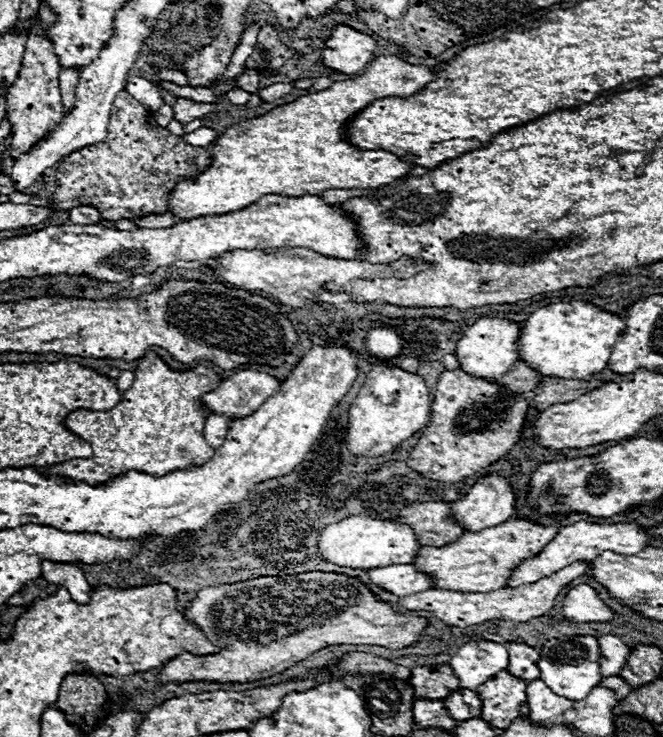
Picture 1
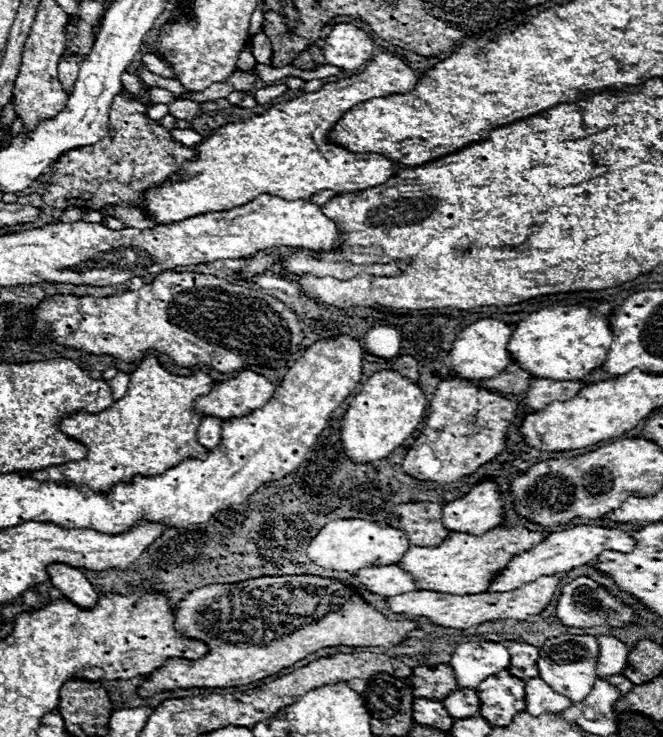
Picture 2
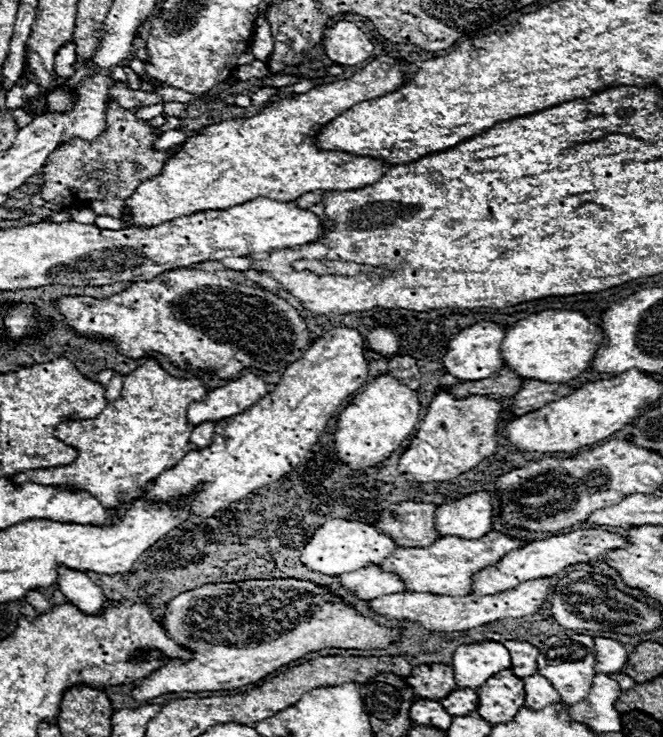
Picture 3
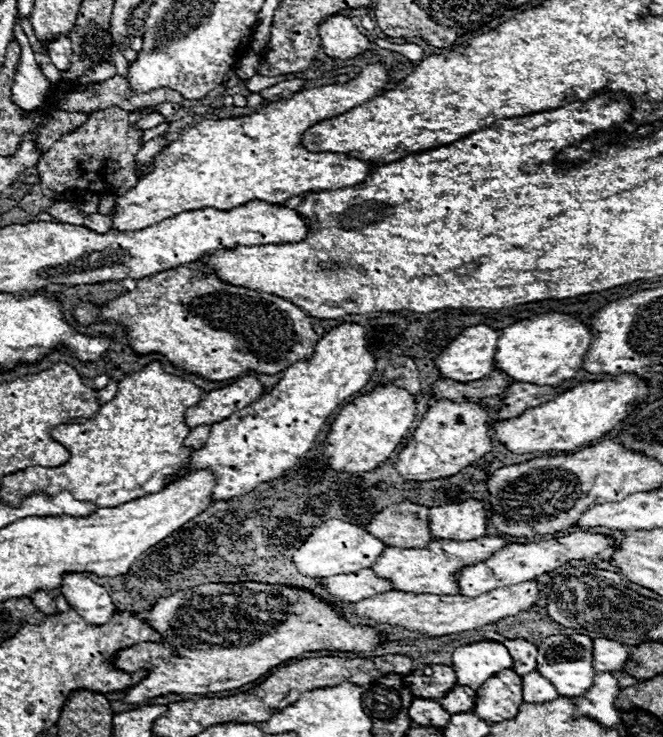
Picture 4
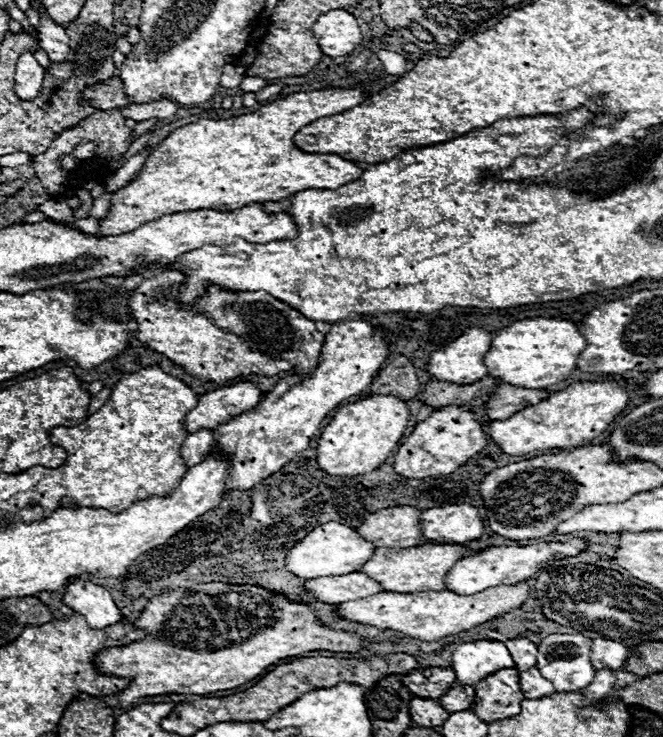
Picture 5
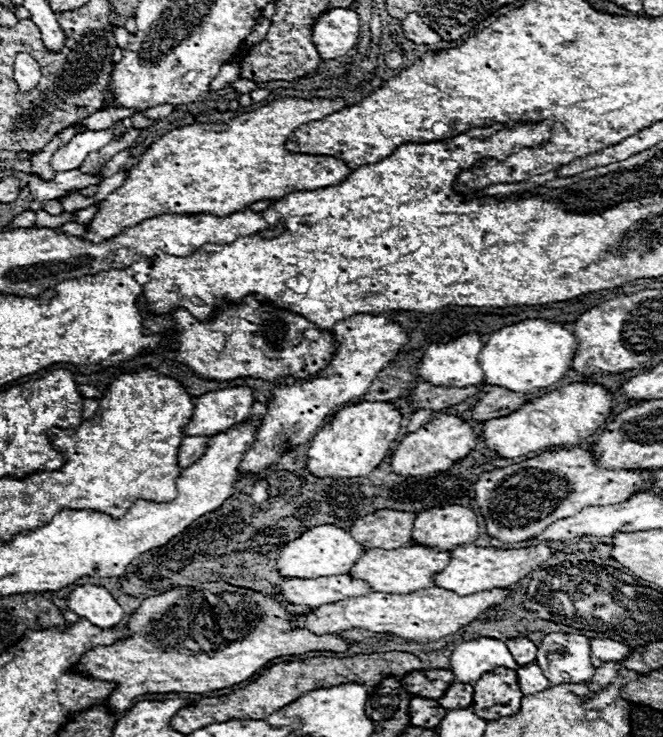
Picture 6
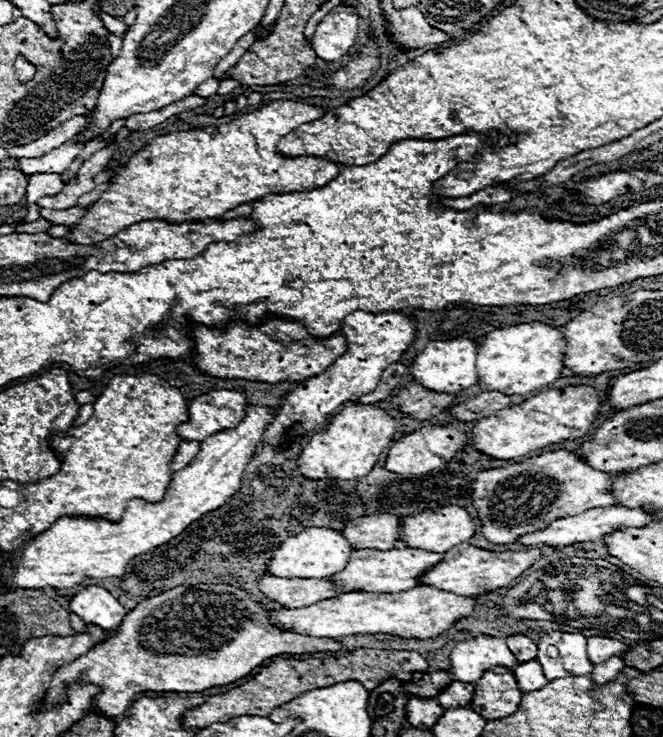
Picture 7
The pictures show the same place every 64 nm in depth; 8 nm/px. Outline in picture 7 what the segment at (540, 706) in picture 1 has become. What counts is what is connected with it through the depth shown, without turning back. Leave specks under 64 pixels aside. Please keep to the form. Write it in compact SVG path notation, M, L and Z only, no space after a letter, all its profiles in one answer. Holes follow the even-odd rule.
M538 660L520 662L516 668L512 668L512 672L516 672L516 682L520 684L522 692L532 692L532 690L548 684L548 680L544 676L544 670L542 670Z

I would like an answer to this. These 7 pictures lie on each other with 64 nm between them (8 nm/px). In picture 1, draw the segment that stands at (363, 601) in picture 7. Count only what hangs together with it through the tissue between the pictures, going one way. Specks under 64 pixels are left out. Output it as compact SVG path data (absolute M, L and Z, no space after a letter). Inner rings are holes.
M572 564L572 568L562 568L560 572L546 576L544 580L538 580L536 584L524 584L524 588L500 588L494 592L450 592L450 590L426 590L412 596L398 598L398 606L406 610L426 610L434 614L438 620L442 620L448 626L474 626L488 620L514 620L514 622L528 622L530 618L546 614L554 602L560 590L570 584L574 578L584 574L588 564Z

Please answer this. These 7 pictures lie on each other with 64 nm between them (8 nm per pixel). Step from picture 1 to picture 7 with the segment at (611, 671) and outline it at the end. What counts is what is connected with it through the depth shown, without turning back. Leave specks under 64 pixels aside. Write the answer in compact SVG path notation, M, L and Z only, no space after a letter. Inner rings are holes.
M590 636L586 652L588 652L588 658L592 660L592 664L600 664L600 662L606 662L608 658L612 658L616 654L624 654L626 644L622 644L620 640L614 640L614 638Z

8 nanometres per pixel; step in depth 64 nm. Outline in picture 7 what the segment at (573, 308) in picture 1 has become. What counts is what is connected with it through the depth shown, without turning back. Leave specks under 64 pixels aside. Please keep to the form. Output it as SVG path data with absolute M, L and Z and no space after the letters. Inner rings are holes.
M540 322L518 324L518 326L508 326L508 328L490 332L484 338L484 342L478 344L478 350L476 350L478 378L486 386L486 390L500 390L508 396L512 394L526 396L562 376L564 346L566 344L560 330Z

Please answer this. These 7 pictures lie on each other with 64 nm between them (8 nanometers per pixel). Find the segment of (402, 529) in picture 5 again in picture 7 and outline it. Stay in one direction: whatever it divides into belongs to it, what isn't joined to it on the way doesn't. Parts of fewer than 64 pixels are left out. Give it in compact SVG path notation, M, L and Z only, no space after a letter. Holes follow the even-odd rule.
M380 514L380 516L362 516L350 520L342 528L342 536L350 542L354 550L372 548L372 550L392 550L398 544L400 534L398 516Z

